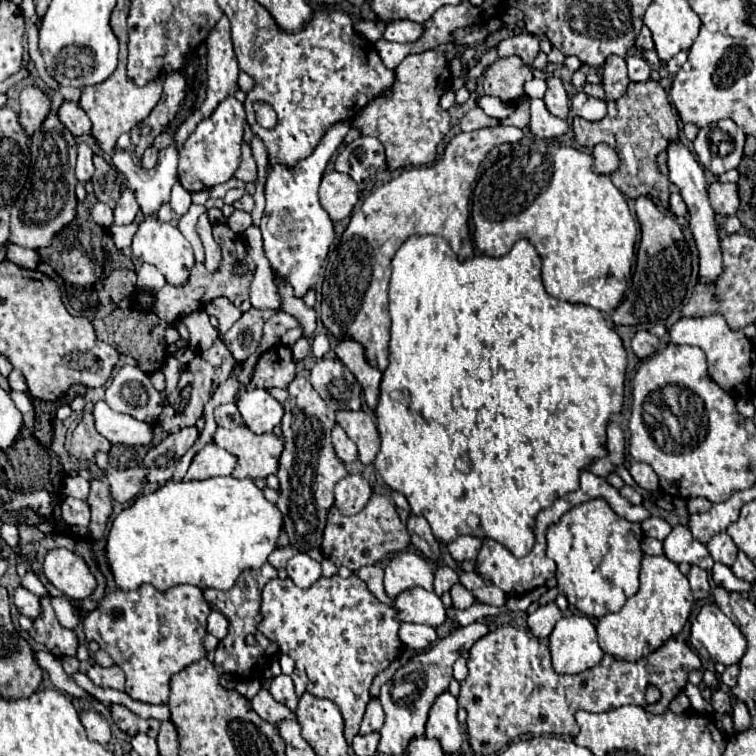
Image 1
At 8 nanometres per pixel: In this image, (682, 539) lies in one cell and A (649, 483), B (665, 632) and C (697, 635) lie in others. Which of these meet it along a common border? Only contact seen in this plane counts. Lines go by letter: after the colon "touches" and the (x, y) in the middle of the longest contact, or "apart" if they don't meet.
A: apart
B: touches (670, 559)
C: apart

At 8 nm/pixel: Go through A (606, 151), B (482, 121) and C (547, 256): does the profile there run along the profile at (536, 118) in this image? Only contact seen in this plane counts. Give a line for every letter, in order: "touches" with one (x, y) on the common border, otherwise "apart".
A: apart
B: apart
C: touches (541, 137)

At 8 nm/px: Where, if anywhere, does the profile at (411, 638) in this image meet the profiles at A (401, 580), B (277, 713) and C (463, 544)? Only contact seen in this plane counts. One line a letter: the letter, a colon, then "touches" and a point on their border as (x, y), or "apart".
A: apart
B: apart
C: apart

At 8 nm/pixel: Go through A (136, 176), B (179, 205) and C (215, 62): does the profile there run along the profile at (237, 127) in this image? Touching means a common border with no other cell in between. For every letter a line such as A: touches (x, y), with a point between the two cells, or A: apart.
A: touches (177, 165)
B: touches (184, 187)
C: touches (205, 117)

